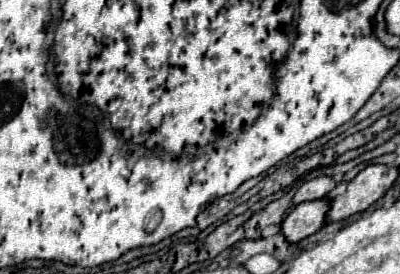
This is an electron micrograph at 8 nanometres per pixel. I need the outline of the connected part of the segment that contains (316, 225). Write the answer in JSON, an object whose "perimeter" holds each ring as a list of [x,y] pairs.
{"perimeter":[[[313,200],[295,206],[283,220],[283,234],[289,242],[299,242],[325,226],[325,218],[329,212],[329,200]]]}

